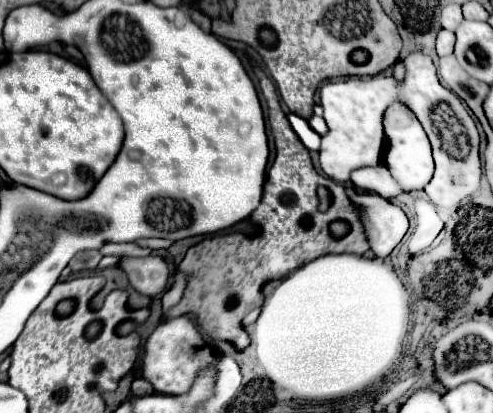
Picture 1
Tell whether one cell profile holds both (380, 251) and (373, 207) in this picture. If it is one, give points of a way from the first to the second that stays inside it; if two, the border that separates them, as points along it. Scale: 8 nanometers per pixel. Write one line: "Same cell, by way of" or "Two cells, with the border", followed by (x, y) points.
Same cell, by way of (385, 229)

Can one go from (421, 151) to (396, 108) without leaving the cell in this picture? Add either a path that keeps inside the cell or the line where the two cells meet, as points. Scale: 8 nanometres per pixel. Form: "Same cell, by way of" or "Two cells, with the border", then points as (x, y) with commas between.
Same cell, by way of (401, 130)

